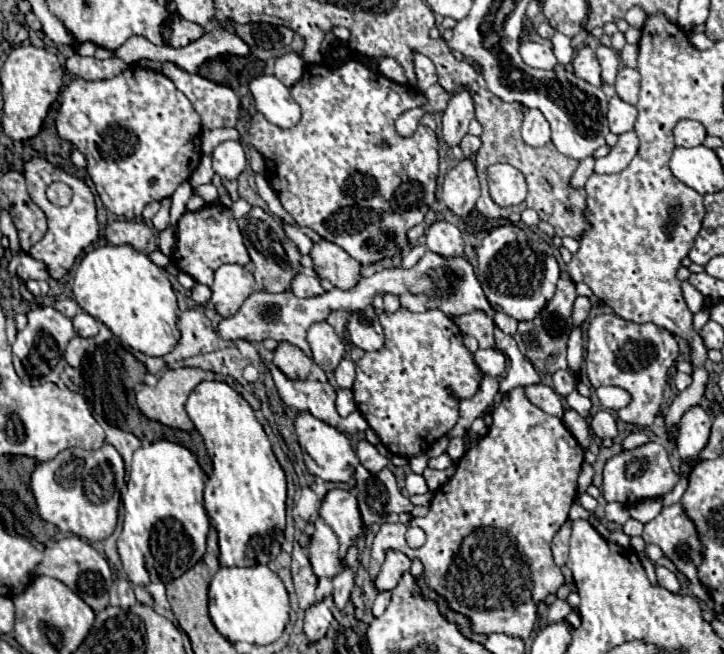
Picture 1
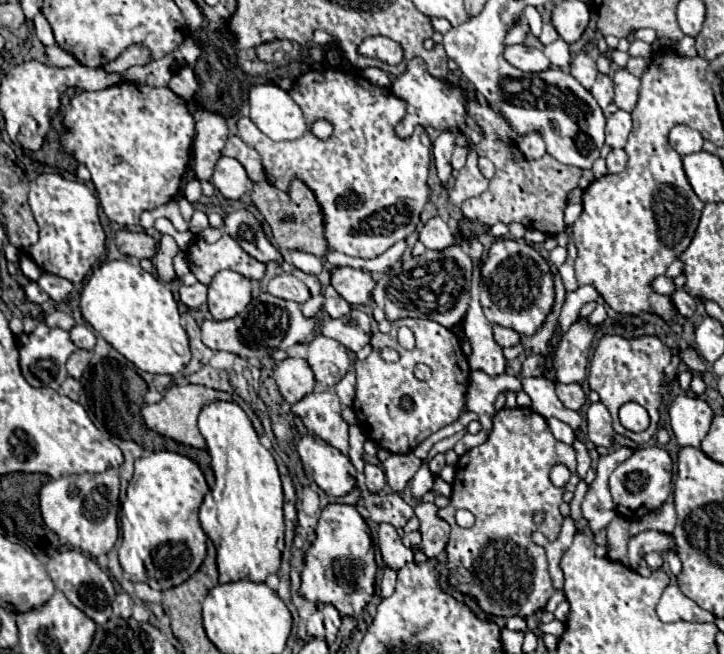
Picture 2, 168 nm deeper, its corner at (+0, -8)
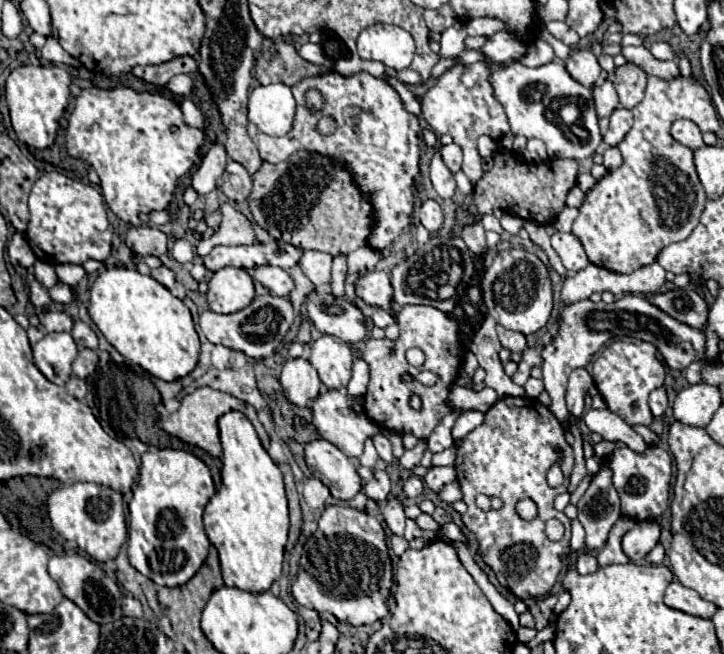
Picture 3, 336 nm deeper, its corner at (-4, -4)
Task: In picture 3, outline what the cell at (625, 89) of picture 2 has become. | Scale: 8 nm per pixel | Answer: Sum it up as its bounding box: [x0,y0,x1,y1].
[613,64,647,110]

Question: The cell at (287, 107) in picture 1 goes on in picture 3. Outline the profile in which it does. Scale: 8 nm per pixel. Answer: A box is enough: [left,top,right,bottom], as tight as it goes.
[249,84,297,136]

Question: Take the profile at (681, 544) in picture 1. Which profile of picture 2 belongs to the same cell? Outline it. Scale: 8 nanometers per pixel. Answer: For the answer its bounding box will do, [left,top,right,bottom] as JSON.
[628,530,673,569]

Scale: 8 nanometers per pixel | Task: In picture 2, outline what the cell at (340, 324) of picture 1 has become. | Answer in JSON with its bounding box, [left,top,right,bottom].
[323,286,351,316]

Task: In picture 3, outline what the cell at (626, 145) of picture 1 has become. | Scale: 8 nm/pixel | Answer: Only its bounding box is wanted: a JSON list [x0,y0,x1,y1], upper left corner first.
[603,148,623,170]

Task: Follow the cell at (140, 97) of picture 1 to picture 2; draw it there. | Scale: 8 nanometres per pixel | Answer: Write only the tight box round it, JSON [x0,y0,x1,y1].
[61,82,195,226]

